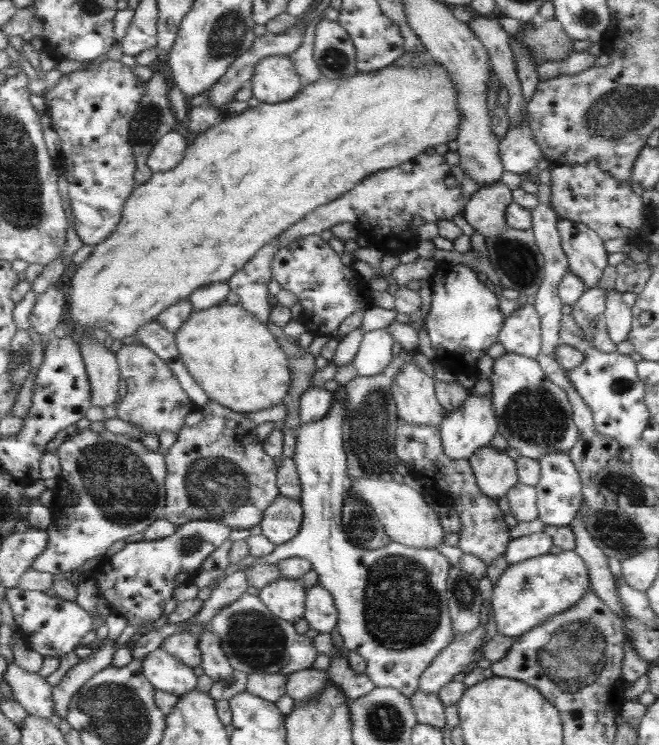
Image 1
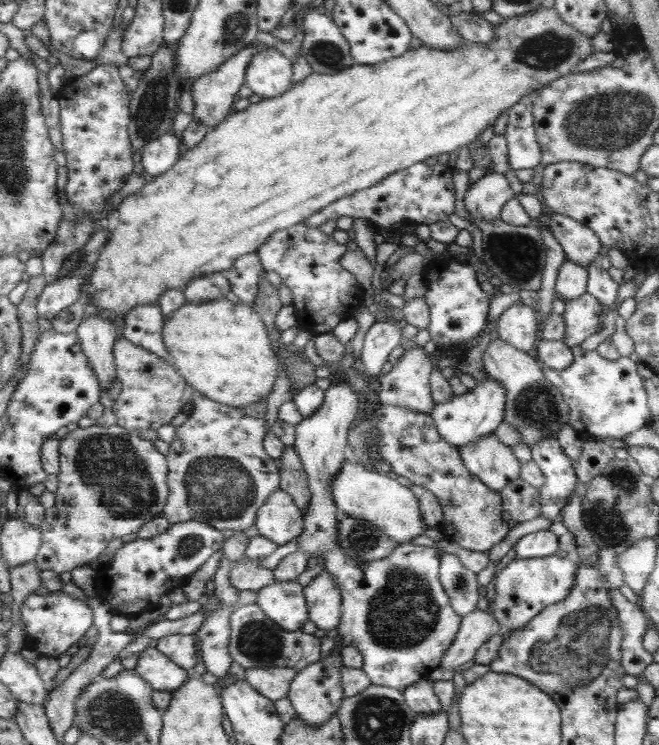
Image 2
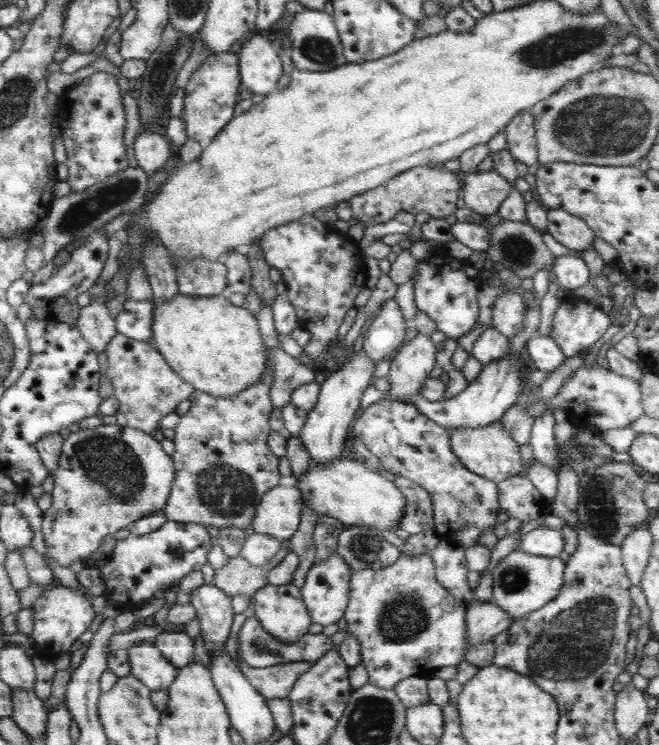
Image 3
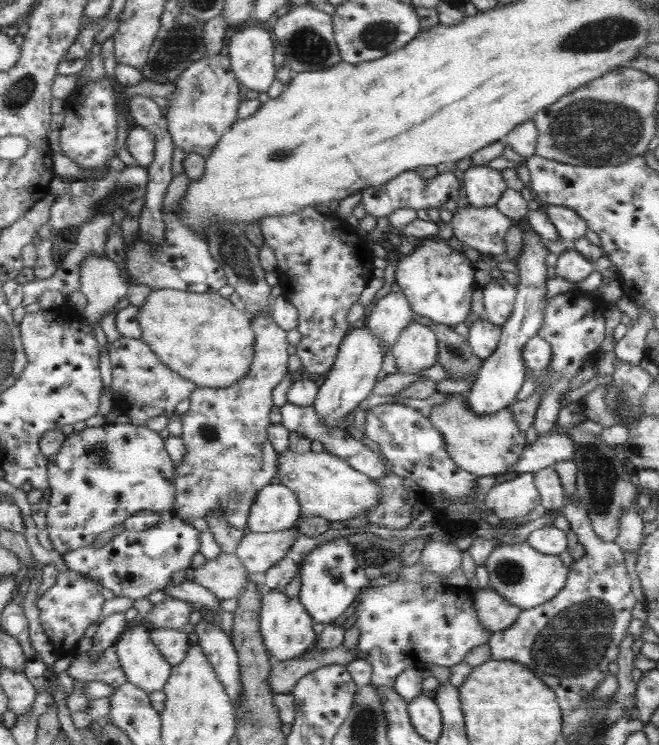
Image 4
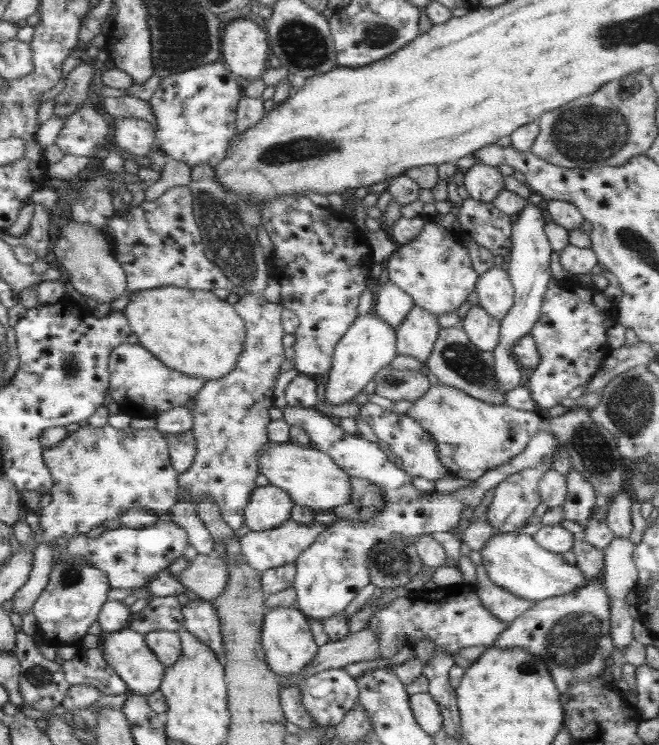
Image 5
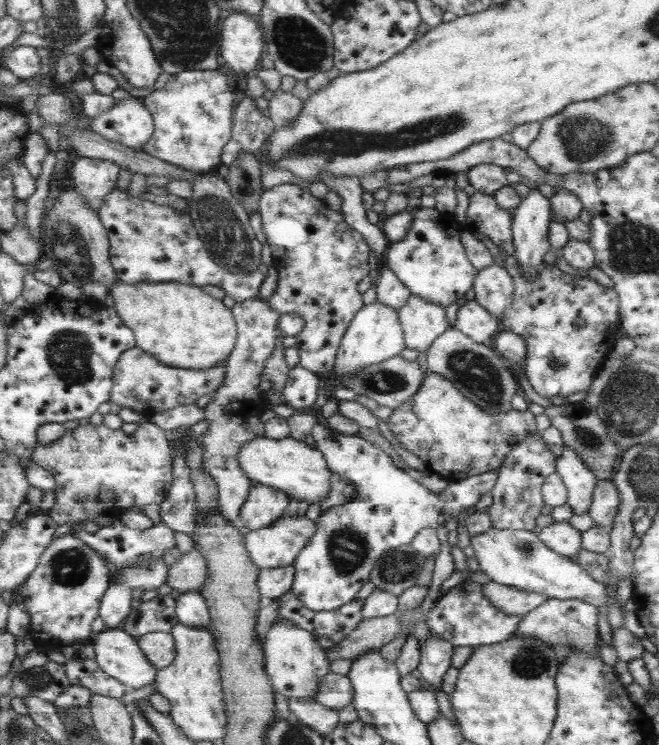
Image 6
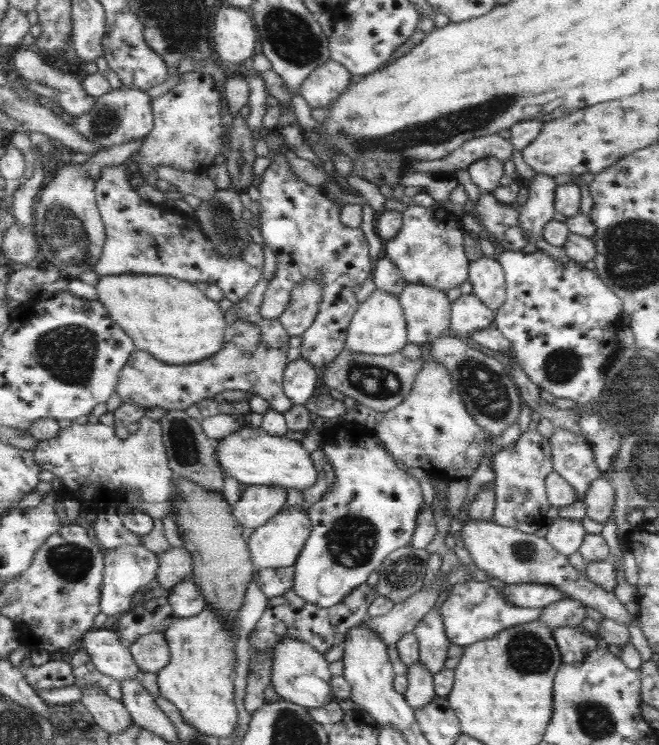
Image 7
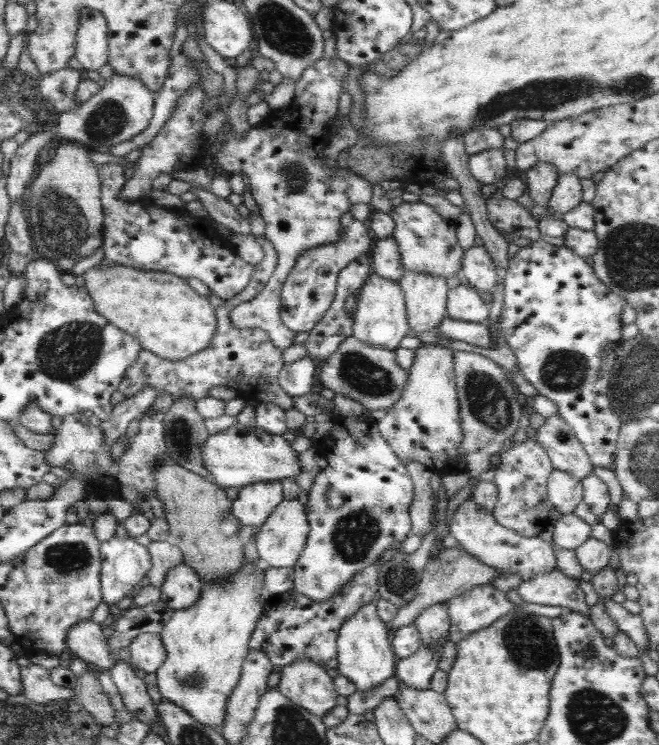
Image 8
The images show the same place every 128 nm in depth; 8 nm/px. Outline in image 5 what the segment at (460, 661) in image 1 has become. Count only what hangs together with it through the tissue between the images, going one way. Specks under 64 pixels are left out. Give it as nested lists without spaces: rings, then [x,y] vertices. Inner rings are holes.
[[[481,565],[475,566],[475,574],[476,584],[474,587],[476,595],[480,598],[480,604],[488,609],[488,612],[496,620],[504,622],[505,625],[524,615],[526,610],[534,604],[519,596],[513,596],[511,592],[505,592],[500,585],[493,584]]]

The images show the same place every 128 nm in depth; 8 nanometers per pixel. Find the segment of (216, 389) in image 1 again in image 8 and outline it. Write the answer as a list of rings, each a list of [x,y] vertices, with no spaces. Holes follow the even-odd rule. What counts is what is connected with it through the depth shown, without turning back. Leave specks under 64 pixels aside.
[[[101,264],[88,270],[82,277],[85,288],[96,301],[97,311],[117,325],[117,328],[137,337],[144,350],[157,353],[157,356],[167,360],[179,361],[211,346],[218,326],[216,308],[206,296],[195,292],[187,283],[187,279],[169,272],[140,270],[124,265],[108,268]]]

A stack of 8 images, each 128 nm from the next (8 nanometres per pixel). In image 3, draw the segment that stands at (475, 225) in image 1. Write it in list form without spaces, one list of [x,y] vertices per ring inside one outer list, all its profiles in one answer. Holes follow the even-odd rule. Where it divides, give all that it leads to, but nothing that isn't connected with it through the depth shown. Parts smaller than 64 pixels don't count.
[[[472,171],[465,174],[462,184],[461,200],[465,207],[482,217],[495,215],[513,190],[512,182],[505,181],[494,171]]]

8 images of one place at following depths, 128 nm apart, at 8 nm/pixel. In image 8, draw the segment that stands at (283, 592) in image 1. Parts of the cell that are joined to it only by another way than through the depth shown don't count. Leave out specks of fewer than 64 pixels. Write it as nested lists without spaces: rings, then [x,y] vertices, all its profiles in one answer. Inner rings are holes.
[[[295,659],[290,666],[283,667],[277,688],[285,696],[288,696],[289,700],[309,709],[309,712],[321,718],[333,710],[333,707],[337,706],[338,693],[336,692],[334,679],[321,663],[311,659]]]

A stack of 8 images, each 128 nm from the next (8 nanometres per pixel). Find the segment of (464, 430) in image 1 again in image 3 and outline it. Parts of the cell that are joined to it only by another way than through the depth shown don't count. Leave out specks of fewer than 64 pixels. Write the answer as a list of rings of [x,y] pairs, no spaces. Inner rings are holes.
[[[532,290],[521,291],[525,303],[525,318],[523,328],[509,338],[509,356],[501,358],[497,362],[491,362],[488,366],[483,366],[475,380],[468,385],[455,397],[443,399],[442,401],[431,402],[431,400],[421,396],[411,398],[411,404],[415,404],[419,411],[425,416],[437,422],[448,431],[453,432],[457,428],[477,428],[484,427],[491,423],[497,423],[504,413],[515,404],[521,387],[521,362],[517,357],[524,355],[525,343],[535,336],[537,332],[537,323],[539,323],[539,308],[535,304]]]

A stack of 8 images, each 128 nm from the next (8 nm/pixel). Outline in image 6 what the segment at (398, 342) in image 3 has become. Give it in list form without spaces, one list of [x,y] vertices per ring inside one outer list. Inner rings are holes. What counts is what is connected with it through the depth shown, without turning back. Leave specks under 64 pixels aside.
[[[380,264],[380,272],[381,276],[377,280],[378,301],[398,311],[409,302],[412,292],[386,264]]]

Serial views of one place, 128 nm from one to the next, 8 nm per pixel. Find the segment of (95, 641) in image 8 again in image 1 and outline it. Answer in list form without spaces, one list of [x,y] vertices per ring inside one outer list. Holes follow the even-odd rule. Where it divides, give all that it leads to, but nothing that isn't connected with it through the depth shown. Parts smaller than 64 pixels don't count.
[[[163,649],[151,652],[143,664],[145,677],[156,690],[181,696],[197,689],[198,677],[194,668]]]

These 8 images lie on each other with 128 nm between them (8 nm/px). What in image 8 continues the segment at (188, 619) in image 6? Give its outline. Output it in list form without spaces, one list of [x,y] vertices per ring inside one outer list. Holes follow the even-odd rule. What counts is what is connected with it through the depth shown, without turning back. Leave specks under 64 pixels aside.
[[[183,562],[169,570],[165,584],[161,586],[162,600],[175,611],[195,607],[203,594],[204,582],[201,582],[195,568]]]

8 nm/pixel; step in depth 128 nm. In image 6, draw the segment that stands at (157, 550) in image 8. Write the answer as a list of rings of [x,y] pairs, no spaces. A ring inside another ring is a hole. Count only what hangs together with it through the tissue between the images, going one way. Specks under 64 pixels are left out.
[[[197,548],[182,554],[179,560],[169,567],[167,584],[175,591],[199,592],[209,580],[209,565],[203,553]]]

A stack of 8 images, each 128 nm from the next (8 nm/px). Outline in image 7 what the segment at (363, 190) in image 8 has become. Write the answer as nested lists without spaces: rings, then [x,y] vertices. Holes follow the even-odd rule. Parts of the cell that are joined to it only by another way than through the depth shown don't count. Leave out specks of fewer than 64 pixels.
[[[333,60],[313,71],[300,88],[300,94],[311,108],[328,109],[353,82],[353,74],[344,64]],[[265,131],[263,134],[265,136],[259,138],[254,147],[256,156],[272,159],[273,163],[264,171],[261,183],[258,185],[262,205],[259,228],[265,243],[276,256],[276,274],[269,282],[263,304],[261,304],[261,315],[267,320],[281,318],[291,302],[291,296],[293,296],[296,286],[305,281],[323,282],[325,284],[325,298],[321,299],[321,308],[317,311],[316,322],[302,336],[300,349],[302,350],[302,358],[308,360],[309,364],[315,368],[326,368],[347,346],[349,327],[360,307],[355,286],[363,286],[365,280],[373,276],[375,262],[369,256],[369,242],[367,242],[363,230],[351,228],[341,220],[342,206],[329,200],[322,188],[309,186],[292,173],[290,165],[279,149],[281,143],[287,147],[282,133],[278,132],[278,134],[272,135]]]

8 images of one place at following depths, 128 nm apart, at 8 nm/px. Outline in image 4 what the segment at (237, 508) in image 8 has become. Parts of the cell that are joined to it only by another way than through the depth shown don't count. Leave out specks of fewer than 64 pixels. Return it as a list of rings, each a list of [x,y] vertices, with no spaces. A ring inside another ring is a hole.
[[[281,483],[260,490],[252,506],[248,528],[253,532],[277,532],[297,527],[302,506],[297,493]]]

